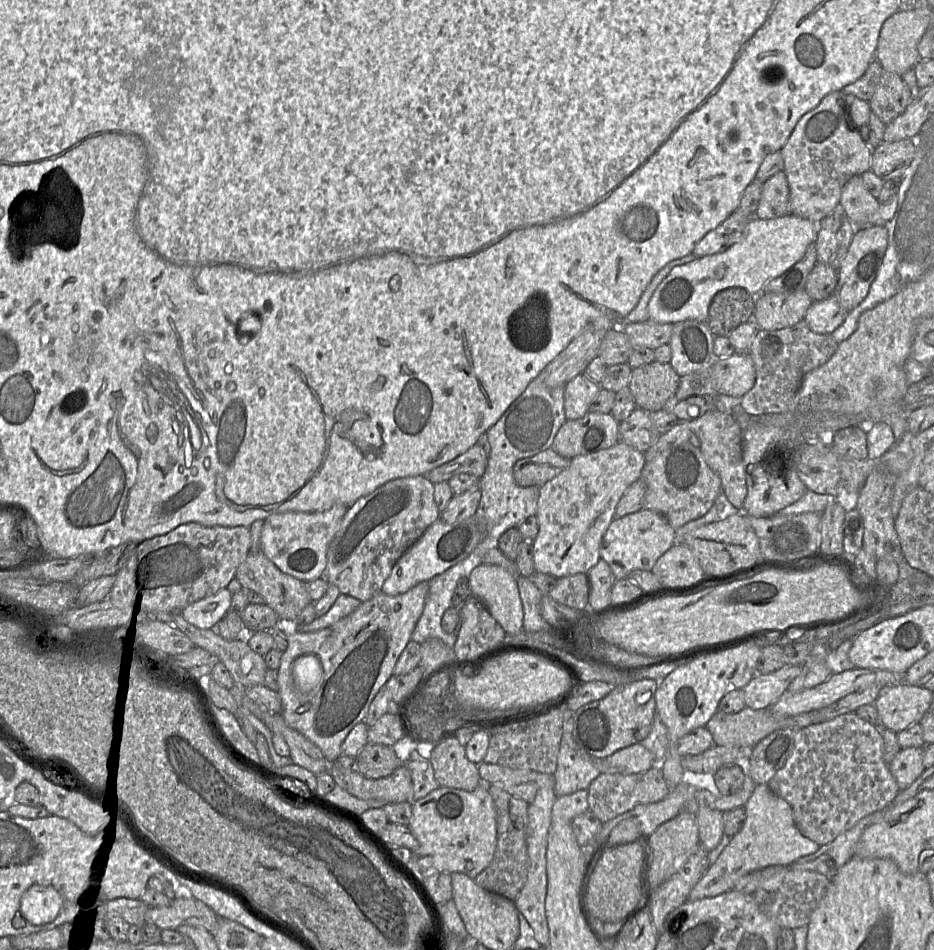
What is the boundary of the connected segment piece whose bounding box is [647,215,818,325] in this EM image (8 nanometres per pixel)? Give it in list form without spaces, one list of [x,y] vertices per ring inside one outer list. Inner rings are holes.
[[[794,215],[766,220],[752,218],[746,226],[742,239],[725,251],[673,266],[653,290],[647,304],[648,320],[673,325],[685,320],[707,322],[710,303],[719,291],[730,287],[741,287],[754,296],[760,295],[768,281],[784,274],[803,258],[808,247],[815,244],[817,232],[817,222]]]

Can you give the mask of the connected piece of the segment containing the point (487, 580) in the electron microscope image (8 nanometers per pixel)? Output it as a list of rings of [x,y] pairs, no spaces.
[[[483,562],[473,569],[467,582],[472,594],[484,604],[507,634],[517,634],[523,628],[523,604],[516,578],[509,571],[500,566]]]

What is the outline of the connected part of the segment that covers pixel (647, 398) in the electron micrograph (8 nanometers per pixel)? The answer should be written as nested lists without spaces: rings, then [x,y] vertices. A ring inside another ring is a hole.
[[[653,361],[632,369],[628,389],[634,397],[637,407],[650,413],[663,410],[665,403],[677,391],[679,383],[680,376],[676,373],[670,363]]]

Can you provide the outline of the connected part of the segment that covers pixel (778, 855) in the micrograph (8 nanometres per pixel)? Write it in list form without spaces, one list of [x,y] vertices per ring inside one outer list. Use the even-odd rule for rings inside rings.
[[[767,784],[756,785],[745,804],[746,820],[743,828],[730,840],[716,861],[690,893],[690,900],[715,897],[732,891],[736,882],[749,873],[768,866],[787,866],[815,853],[819,845],[803,836],[796,827],[791,806],[776,795]]]

